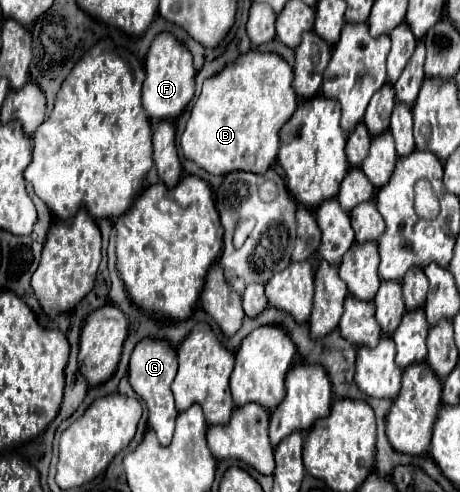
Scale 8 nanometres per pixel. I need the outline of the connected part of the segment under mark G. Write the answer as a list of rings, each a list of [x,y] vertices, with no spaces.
[[[143,338],[131,354],[129,364],[129,382],[133,390],[145,400],[149,410],[149,426],[157,432],[157,438],[161,444],[169,444],[173,430],[175,430],[175,418],[177,408],[173,404],[173,392],[171,384],[177,376],[177,352],[167,340],[155,340],[155,338]]]

